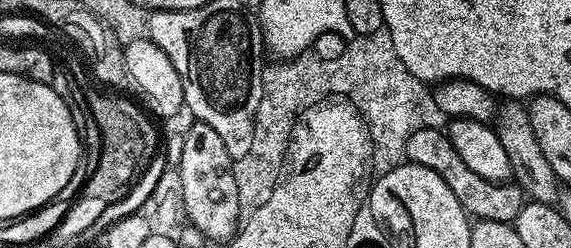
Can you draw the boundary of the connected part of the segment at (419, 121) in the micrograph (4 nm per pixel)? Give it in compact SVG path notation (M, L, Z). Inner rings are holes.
M382 30L354 41L346 47L339 60L320 60L312 54L302 54L284 62L273 62L277 64L266 63L262 67L263 98L257 100L259 110L255 118L253 150L233 162L235 186L242 209L263 206L269 188L276 180L282 149L289 147L289 139L293 137L295 122L303 110L315 106L315 102L324 100L326 96L345 96L361 111L371 138L376 139L376 167L386 172L397 167L402 144L415 134L415 130L441 128L446 123L443 110L435 106L430 85L415 78L415 74L403 66L399 54L395 54L389 32Z

